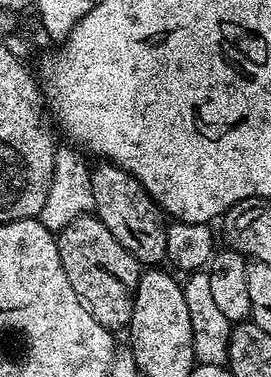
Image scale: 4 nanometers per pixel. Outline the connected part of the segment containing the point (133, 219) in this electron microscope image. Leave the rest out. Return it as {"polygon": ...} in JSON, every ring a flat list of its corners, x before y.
{"polygon":[[104,160,101,166,93,165,91,175,94,190,94,214,110,228,112,235,136,257,137,262,152,268,166,259,166,232,168,222,155,199,144,185,133,174]]}

